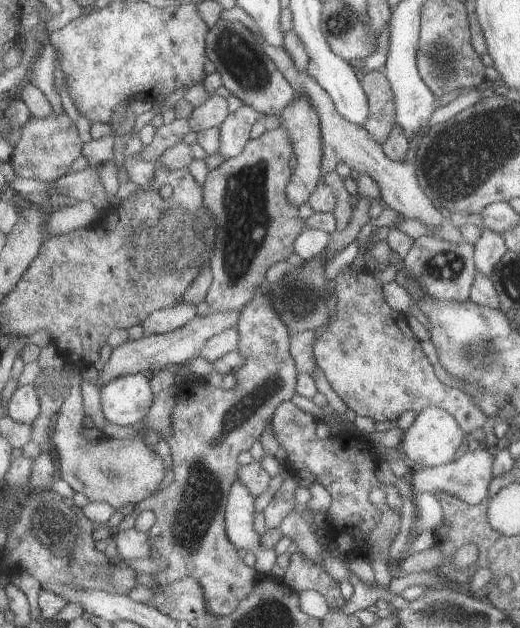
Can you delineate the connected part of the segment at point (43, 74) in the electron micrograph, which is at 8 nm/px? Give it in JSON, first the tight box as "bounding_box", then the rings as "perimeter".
{"bounding_box":[27,42,63,113],"perimeter":[[[49,42],[42,47],[37,60],[32,64],[31,69],[27,70],[29,81],[27,83],[35,85],[47,95],[53,112],[61,113],[63,103],[61,103],[61,95],[59,90],[55,88],[55,63],[57,59],[57,50],[53,44]]]}

